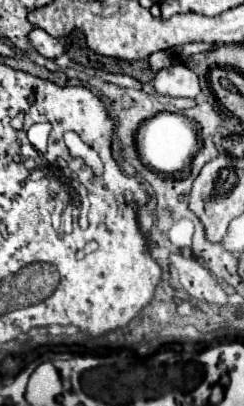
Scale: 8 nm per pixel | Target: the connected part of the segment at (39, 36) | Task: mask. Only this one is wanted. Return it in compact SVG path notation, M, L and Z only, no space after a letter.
M33 29L33 31L31 31L31 43L33 43L33 47L35 47L43 57L47 57L47 59L57 59L59 55L65 53L65 45L63 45L59 39L51 37L51 35L49 35L47 31L43 31L43 29Z

